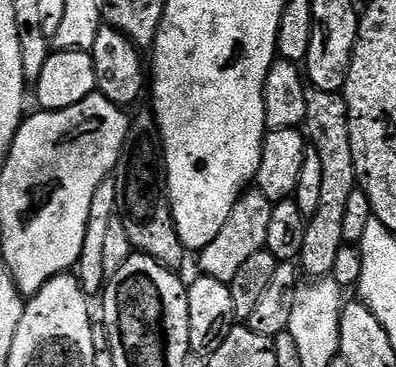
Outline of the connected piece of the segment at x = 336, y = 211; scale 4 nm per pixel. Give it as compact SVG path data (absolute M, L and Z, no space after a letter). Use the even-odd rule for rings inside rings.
M315 91L307 94L308 113L304 124L309 146L320 153L322 188L320 189L320 209L309 216L310 223L300 235L300 267L310 277L330 275L332 265L336 265L336 253L340 253L344 237L344 209L348 206L349 195L356 190L358 178L352 161L352 141L350 140L350 122L348 105L345 98L337 91ZM306 231L306 232L305 232ZM306 270L306 271L305 271Z

